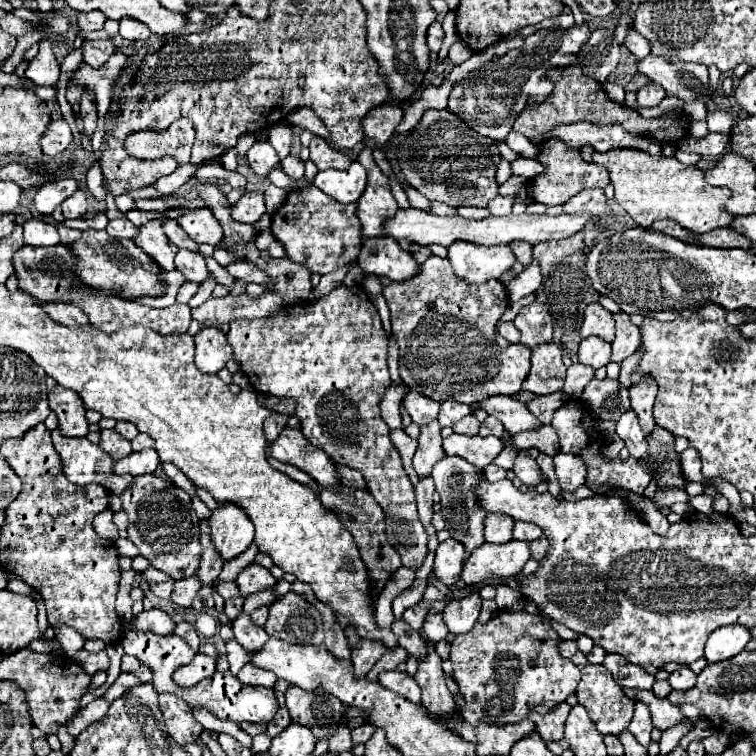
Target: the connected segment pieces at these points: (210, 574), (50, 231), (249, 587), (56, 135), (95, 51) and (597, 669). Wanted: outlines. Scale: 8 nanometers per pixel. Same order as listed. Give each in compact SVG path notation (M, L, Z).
M208 519L200 521L200 543L202 543L202 563L200 563L200 569L196 575L202 579L202 585L212 585L218 579L224 561L218 555L218 551L214 549L214 543L210 539Z
M30 219L24 225L24 241L26 245L32 247L50 247L50 245L58 245L60 237L54 225L42 221L42 219Z
M250 563L246 569L242 569L242 573L238 575L236 579L236 585L240 587L240 593L246 597L254 591L260 591L260 589L268 589L276 583L276 579L272 577L272 573L258 565L258 563Z
M56 119L52 121L42 137L42 151L50 157L62 153L68 145L72 143L72 131L70 125L66 123L66 119Z
M110 39L108 41L84 41L84 63L92 65L92 67L102 67L108 57L112 55L112 49L110 47L96 47L92 43L112 43Z
M562 639L560 645L558 645L558 649L560 649L560 655L564 655L566 659L570 659L580 669L580 673L582 673L582 679L580 679L578 689L576 689L576 697L578 697L578 703L588 709L590 719L594 719L598 731L602 735L606 735L606 733L614 733L614 735L622 733L628 727L628 723L630 723L630 715L634 711L634 701L624 695L622 687L612 679L612 675L606 671L604 665L592 665L586 659L586 655L578 649L576 641Z

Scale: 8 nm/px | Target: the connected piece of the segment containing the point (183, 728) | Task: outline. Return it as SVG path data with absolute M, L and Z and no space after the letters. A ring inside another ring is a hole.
M160 693L158 705L164 715L166 729L176 743L186 745L201 735L204 727L196 721L192 709L187 703L182 703L182 699L168 693Z

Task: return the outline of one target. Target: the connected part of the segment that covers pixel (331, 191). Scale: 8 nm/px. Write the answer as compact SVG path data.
M354 161L348 169L320 171L314 177L314 185L340 203L358 203L362 191L366 189L366 169Z

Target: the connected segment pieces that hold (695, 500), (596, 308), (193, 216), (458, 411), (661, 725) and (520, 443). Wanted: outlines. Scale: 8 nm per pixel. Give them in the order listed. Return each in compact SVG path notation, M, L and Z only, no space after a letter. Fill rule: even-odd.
M698 495L690 499L690 505L698 511L698 513L704 513L704 515L712 515L716 513L714 511L714 497L712 495Z
M590 303L584 311L584 323L580 329L582 337L598 335L604 341L614 341L614 317L610 311L606 311L600 303Z
M208 207L182 209L178 223L196 243L210 243L218 247L218 243L222 241L222 227Z
M444 401L440 405L440 413L438 413L438 423L442 427L452 427L454 423L458 423L462 417L470 415L472 407L464 405L464 403L454 403L454 401Z
M634 691L634 693L636 693L634 699L642 699L642 703L648 705L648 709L652 713L652 723L660 731L664 731L684 719L684 715L680 713L680 709L676 705L672 705L666 699L656 697L652 691Z
M542 425L532 431L520 431L510 435L510 439L502 439L504 445L512 445L514 449L528 449L528 447L538 447L540 452L554 457L559 452L559 438L556 431L550 425Z

